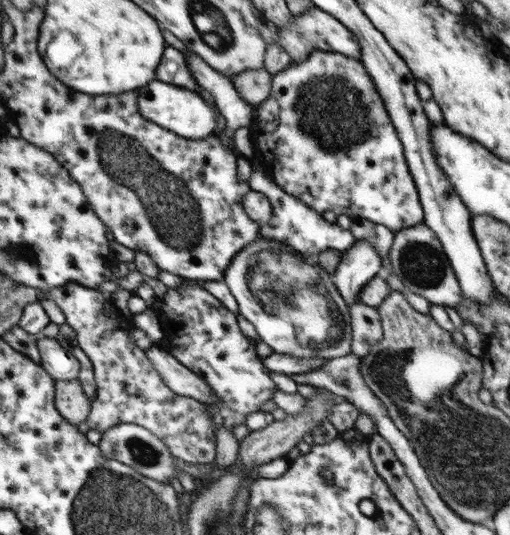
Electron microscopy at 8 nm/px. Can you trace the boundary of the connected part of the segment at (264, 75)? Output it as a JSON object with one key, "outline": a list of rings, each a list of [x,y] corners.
{"outline":[[[265,68],[245,70],[230,77],[240,96],[256,107],[271,93],[272,74]]]}

